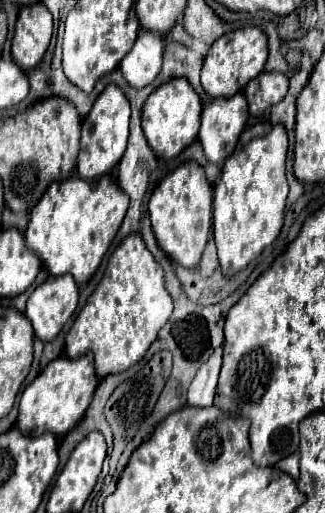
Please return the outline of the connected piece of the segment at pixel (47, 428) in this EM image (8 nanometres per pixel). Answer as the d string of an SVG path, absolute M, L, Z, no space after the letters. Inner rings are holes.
M84 354L74 360L60 356L52 360L44 368L44 372L24 390L20 398L20 414L18 414L16 426L24 436L40 436L44 432L64 436L84 416L86 408L94 398L96 386L98 386L98 378L94 370L94 356Z

